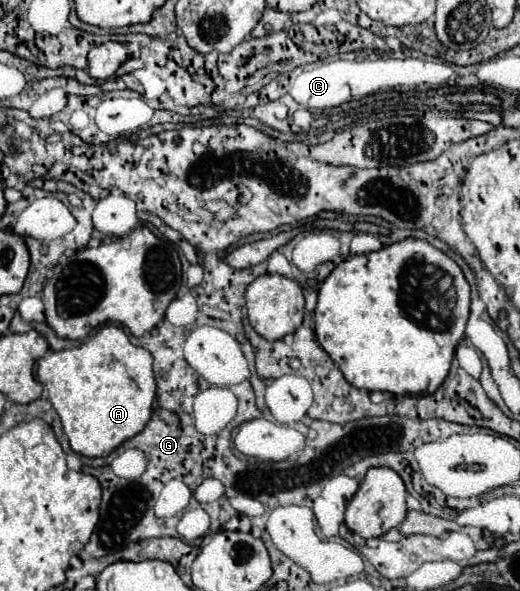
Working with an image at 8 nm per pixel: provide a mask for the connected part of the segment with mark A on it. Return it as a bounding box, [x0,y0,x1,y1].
[37,324,155,457]

